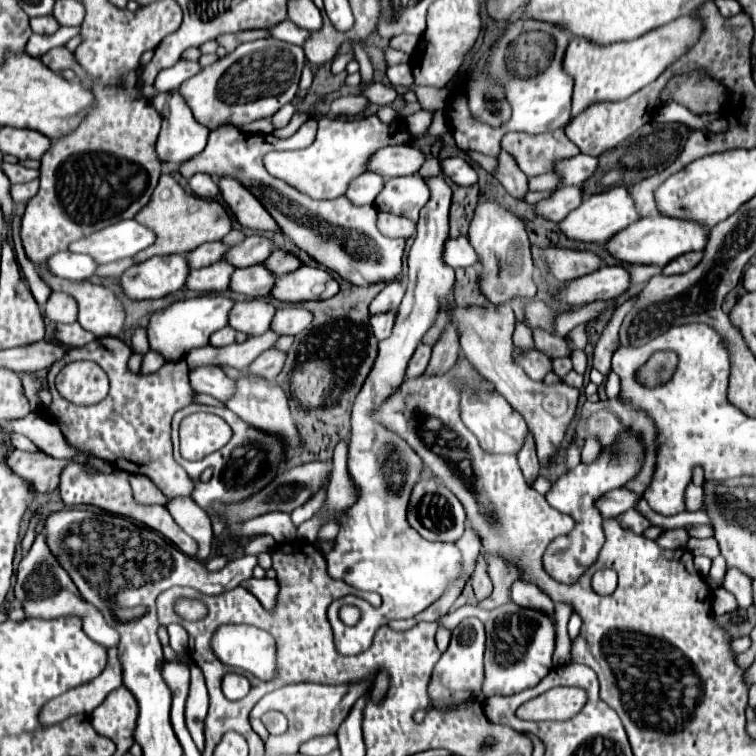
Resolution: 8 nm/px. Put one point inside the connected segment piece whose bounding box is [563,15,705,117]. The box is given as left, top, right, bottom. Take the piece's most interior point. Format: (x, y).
(612, 72)

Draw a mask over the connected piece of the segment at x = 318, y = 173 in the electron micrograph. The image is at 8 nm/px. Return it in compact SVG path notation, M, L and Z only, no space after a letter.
M377 115L349 121L321 117L317 137L311 147L299 151L267 153L267 157L263 157L263 165L277 179L287 181L313 199L335 199L345 195L347 185L369 169L373 153L387 145L417 145L417 139L407 131L405 123L403 127L401 121L383 123Z

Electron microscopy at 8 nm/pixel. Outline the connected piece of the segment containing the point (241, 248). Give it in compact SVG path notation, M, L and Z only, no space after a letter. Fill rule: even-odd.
M251 235L245 241L233 245L225 259L229 263L233 263L235 267L249 267L249 265L257 265L263 263L269 255L273 253L273 241L261 235Z

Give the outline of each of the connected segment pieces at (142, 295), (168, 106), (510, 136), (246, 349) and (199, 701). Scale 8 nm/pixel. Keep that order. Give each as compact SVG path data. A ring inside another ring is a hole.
M185 255L151 257L121 275L121 287L131 299L159 299L185 287L191 267Z
M169 91L169 93L159 93L159 97L151 99L153 107L161 111L161 117L163 117L163 127L161 127L161 133L159 133L159 139L157 139L157 157L161 161L171 161L171 163L185 163L189 161L191 157L195 157L197 153L201 153L207 145L207 137L209 137L209 129L205 125L199 125L191 113L191 109L185 105L183 97L177 93L177 91Z
M563 129L555 133L543 133L543 135L507 133L501 145L515 159L515 163L527 177L551 173L555 171L557 161L581 153L579 147L565 137Z
M269 329L263 335L251 335L251 337L247 337L245 343L233 343L233 345L227 345L227 347L207 345L207 347L193 349L187 355L189 359L185 357L185 361L187 361L187 365L191 369L199 367L199 365L231 365L231 367L243 371L263 351L267 351L269 347L273 347L277 339L279 339L279 333L275 333L275 331Z
M197 665L191 667L191 691L187 697L187 709L185 709L185 721L187 721L187 729L195 741L195 745L199 747L199 751L205 749L205 717L207 717L207 709L209 709L209 693L207 693L207 685L203 679L203 673Z

